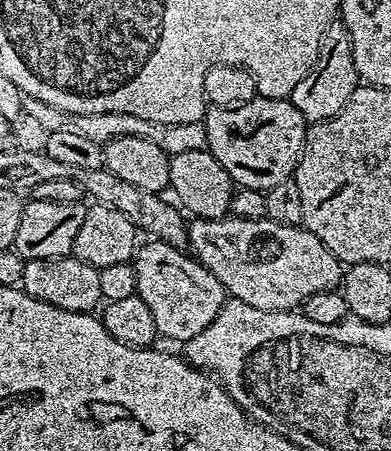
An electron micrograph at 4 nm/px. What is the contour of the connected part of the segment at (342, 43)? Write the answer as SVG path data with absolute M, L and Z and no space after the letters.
M331 22L328 30L324 30L324 38L320 38L320 50L312 70L300 78L296 90L292 90L288 99L296 106L296 110L300 110L307 122L330 120L346 105L348 98L352 98L359 84L360 77L352 58L352 42L348 30L341 22Z

